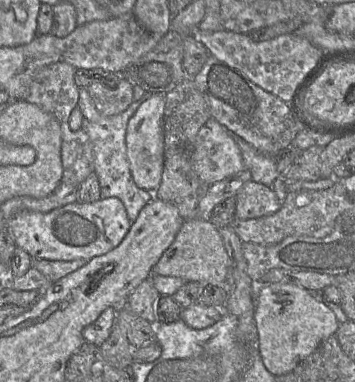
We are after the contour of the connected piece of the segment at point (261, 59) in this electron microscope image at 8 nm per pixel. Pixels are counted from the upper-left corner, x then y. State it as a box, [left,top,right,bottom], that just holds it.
[191,27,323,103]

